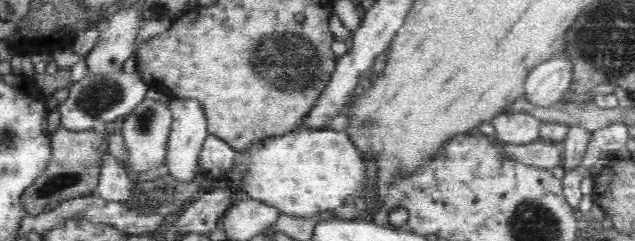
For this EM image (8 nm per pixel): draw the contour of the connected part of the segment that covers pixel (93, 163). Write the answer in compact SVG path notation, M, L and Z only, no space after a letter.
M60 127L52 135L52 157L47 167L24 191L20 204L27 214L36 216L57 207L61 202L81 196L89 196L100 181L103 159L108 155L105 133L95 129L73 131Z

